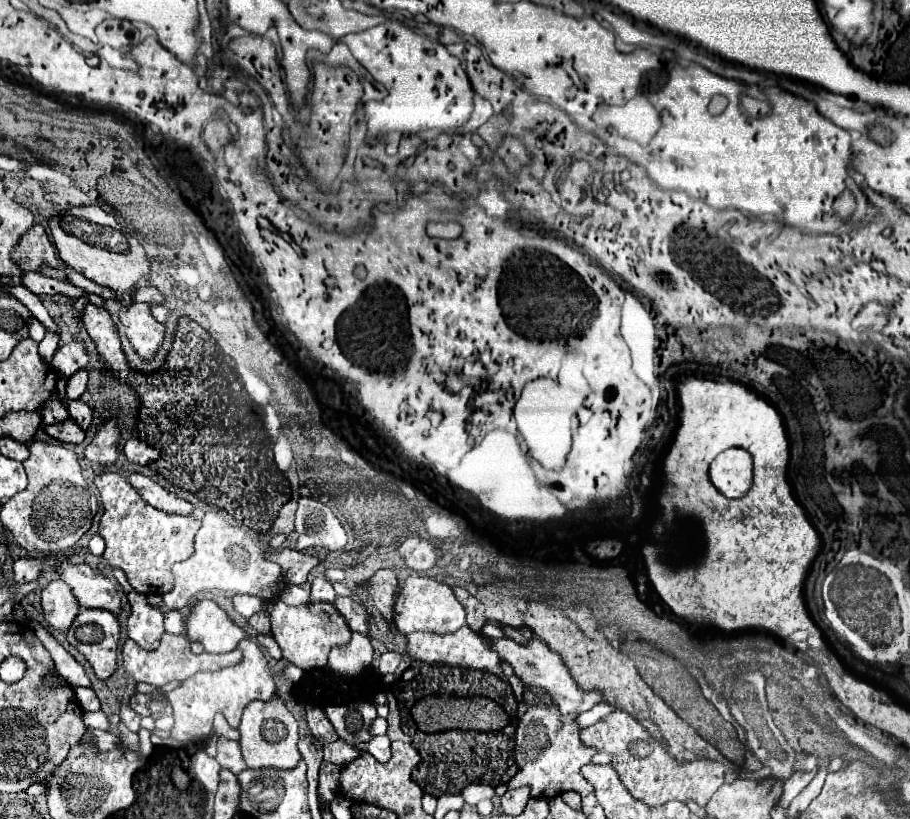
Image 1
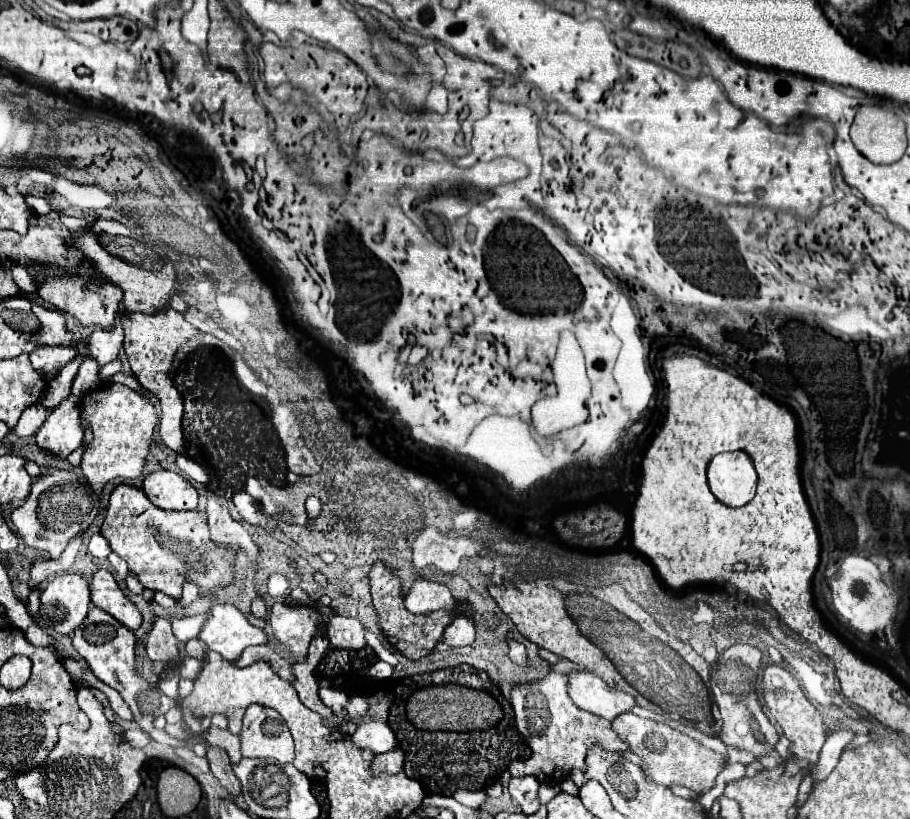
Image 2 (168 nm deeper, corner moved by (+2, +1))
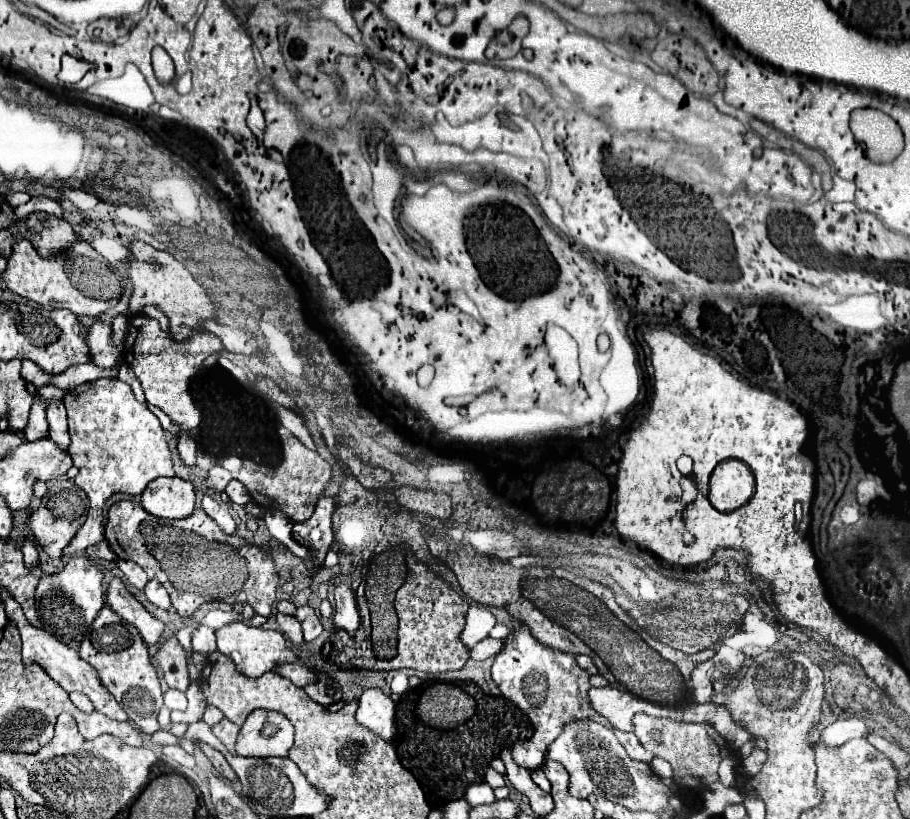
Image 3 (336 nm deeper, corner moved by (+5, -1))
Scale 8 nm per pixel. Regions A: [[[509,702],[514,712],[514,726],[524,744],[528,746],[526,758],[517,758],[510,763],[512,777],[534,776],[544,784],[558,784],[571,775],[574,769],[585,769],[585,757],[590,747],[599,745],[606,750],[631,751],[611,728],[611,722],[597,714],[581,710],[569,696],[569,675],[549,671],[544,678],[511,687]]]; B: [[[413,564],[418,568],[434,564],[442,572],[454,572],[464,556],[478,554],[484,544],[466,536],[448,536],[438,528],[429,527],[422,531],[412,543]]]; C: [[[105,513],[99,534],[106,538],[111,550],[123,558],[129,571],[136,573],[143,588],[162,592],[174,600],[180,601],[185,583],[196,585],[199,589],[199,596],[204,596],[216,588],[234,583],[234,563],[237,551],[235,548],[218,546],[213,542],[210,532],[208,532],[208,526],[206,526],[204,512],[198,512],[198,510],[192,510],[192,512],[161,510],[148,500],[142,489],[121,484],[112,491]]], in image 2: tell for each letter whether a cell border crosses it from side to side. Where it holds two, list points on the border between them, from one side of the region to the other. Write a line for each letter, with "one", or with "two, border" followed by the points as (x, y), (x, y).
A: one
B: one
C: one

